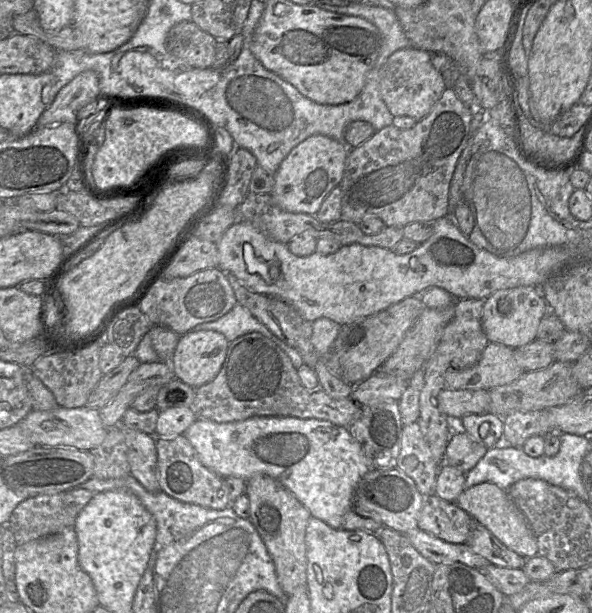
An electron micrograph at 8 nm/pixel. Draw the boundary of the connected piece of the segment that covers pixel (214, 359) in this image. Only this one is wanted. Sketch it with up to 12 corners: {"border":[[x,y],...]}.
{"border":[[212,330],[180,335],[170,361],[195,389],[213,381],[228,343]]}

